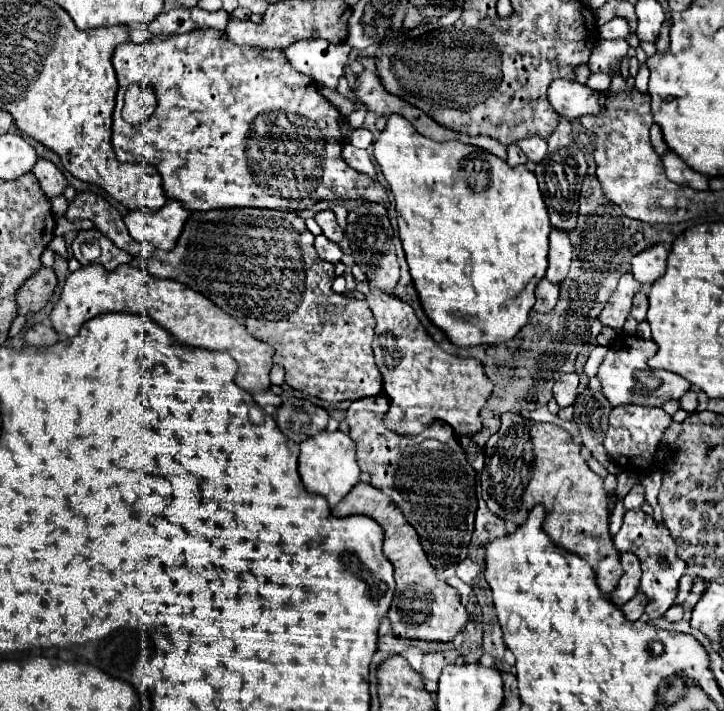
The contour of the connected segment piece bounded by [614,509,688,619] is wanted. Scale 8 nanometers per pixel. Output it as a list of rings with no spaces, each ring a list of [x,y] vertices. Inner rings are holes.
[[[632,509],[626,511],[624,523],[620,531],[614,535],[614,545],[618,551],[628,551],[634,553],[640,563],[642,563],[642,579],[640,579],[640,589],[648,597],[646,605],[646,615],[650,619],[660,617],[668,611],[670,605],[674,605],[676,593],[678,593],[678,581],[686,573],[686,563],[678,559],[676,555],[676,541],[664,527],[664,523],[656,523],[656,519],[642,509]]]

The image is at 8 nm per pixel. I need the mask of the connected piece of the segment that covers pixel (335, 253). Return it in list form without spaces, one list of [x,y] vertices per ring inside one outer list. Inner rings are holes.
[[[320,233],[320,235],[316,237],[314,247],[316,247],[318,255],[320,255],[322,259],[328,259],[330,263],[338,263],[338,261],[340,261],[340,257],[342,257],[342,249],[338,247],[338,243],[334,243],[334,241],[326,239],[326,237],[324,237],[324,233]]]

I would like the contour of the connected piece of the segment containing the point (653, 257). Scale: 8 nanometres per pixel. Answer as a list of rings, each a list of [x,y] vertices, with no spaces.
[[[656,243],[632,257],[632,275],[640,283],[654,283],[666,271],[668,249],[664,243]]]

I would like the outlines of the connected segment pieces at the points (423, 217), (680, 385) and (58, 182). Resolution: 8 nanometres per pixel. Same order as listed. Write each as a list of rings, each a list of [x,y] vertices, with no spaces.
[[[390,115],[386,121],[386,129],[380,133],[378,141],[374,143],[374,157],[390,185],[390,191],[394,195],[396,201],[396,213],[398,213],[398,233],[402,239],[402,247],[406,253],[406,261],[410,267],[410,275],[414,279],[414,287],[418,291],[418,297],[422,301],[422,307],[428,315],[428,319],[440,327],[448,339],[456,345],[498,345],[504,343],[508,339],[512,339],[528,321],[528,313],[534,305],[534,287],[536,283],[544,277],[546,273],[546,255],[548,255],[548,235],[550,235],[550,219],[548,219],[548,211],[546,211],[546,203],[542,199],[542,191],[538,189],[538,179],[536,175],[526,167],[526,165],[518,165],[518,167],[510,167],[504,159],[498,159],[496,155],[470,145],[470,143],[462,143],[462,141],[434,141],[428,139],[424,135],[420,135],[410,123],[408,119],[400,117],[400,115]]]
[[[618,335],[608,349],[608,355],[604,357],[600,369],[598,369],[598,379],[602,383],[602,391],[608,397],[608,401],[616,405],[626,405],[626,403],[636,403],[644,407],[662,407],[670,399],[680,399],[688,389],[690,383],[674,373],[664,373],[664,371],[652,371],[648,367],[648,359],[658,351],[654,341],[644,341],[636,335]]]
[[[38,159],[32,173],[36,175],[36,179],[40,183],[40,189],[44,191],[44,195],[48,195],[48,199],[60,195],[68,185],[64,173],[48,159]]]

